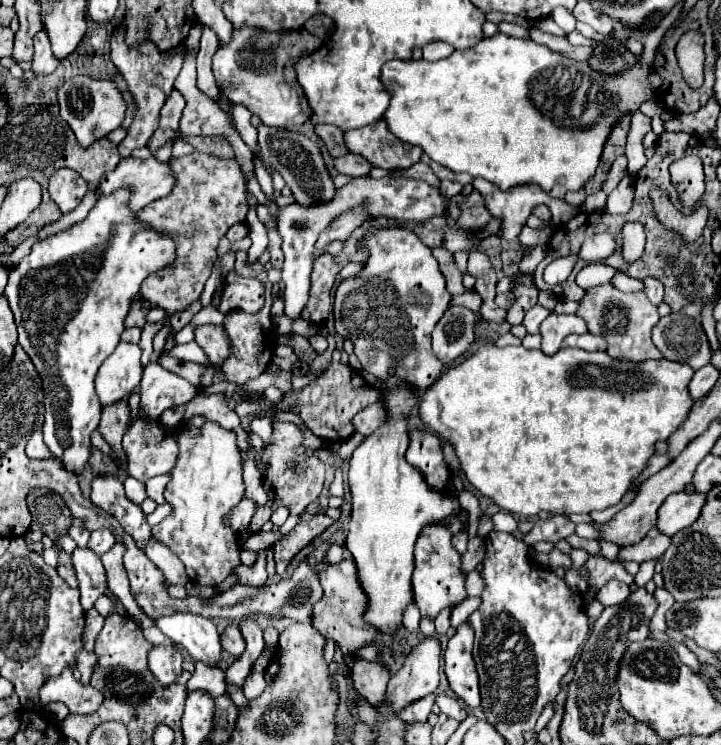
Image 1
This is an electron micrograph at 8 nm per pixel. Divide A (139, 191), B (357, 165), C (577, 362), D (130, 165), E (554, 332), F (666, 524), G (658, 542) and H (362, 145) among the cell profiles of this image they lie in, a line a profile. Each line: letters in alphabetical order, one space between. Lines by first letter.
A D
B
C
E
F
G
H

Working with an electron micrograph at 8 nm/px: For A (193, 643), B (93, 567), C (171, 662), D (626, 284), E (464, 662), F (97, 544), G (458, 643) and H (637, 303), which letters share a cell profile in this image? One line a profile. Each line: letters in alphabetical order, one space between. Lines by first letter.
A
B
C
D
E G
F
H

